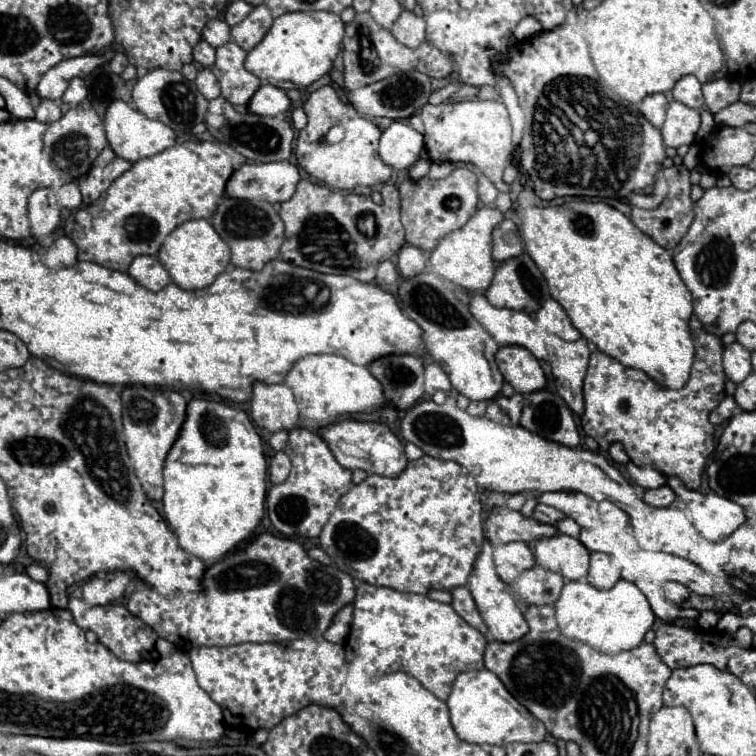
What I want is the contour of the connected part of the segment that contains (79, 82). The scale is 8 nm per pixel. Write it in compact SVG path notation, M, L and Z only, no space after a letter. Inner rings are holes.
M73 79L73 81L69 83L69 87L67 87L67 91L63 93L61 101L73 107L73 105L83 103L85 97L87 97L87 85L85 85L85 81L83 81L83 79Z

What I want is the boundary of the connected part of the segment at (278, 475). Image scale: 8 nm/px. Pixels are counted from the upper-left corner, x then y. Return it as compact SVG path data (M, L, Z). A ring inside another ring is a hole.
M277 451L275 457L271 459L271 465L269 465L269 481L273 485L279 485L279 483L283 483L287 479L289 471L291 471L289 457L283 451Z

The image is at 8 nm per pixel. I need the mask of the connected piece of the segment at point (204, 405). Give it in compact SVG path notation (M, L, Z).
M193 399L187 407L187 419L183 429L165 459L165 495L163 509L171 531L177 535L179 545L199 557L205 565L221 561L241 541L249 539L265 513L267 497L267 461L263 455L263 443L257 435L247 413L225 403L209 399Z

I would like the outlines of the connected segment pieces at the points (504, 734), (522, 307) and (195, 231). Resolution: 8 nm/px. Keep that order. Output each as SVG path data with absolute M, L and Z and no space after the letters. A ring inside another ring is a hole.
M489 669L481 671L465 671L459 673L453 691L447 699L447 707L451 713L451 723L459 739L467 743L489 743L489 745L501 745L505 747L507 743L533 743L533 741L543 741L545 739L545 727L539 719L535 719L527 707L523 707L501 683L501 679L491 673Z
M523 253L497 267L491 287L485 297L495 307L535 313L551 297L547 281L535 267L533 259Z
M193 219L179 225L167 237L167 241L159 249L159 257L173 283L177 283L181 289L203 289L209 287L229 267L231 251L207 219Z

